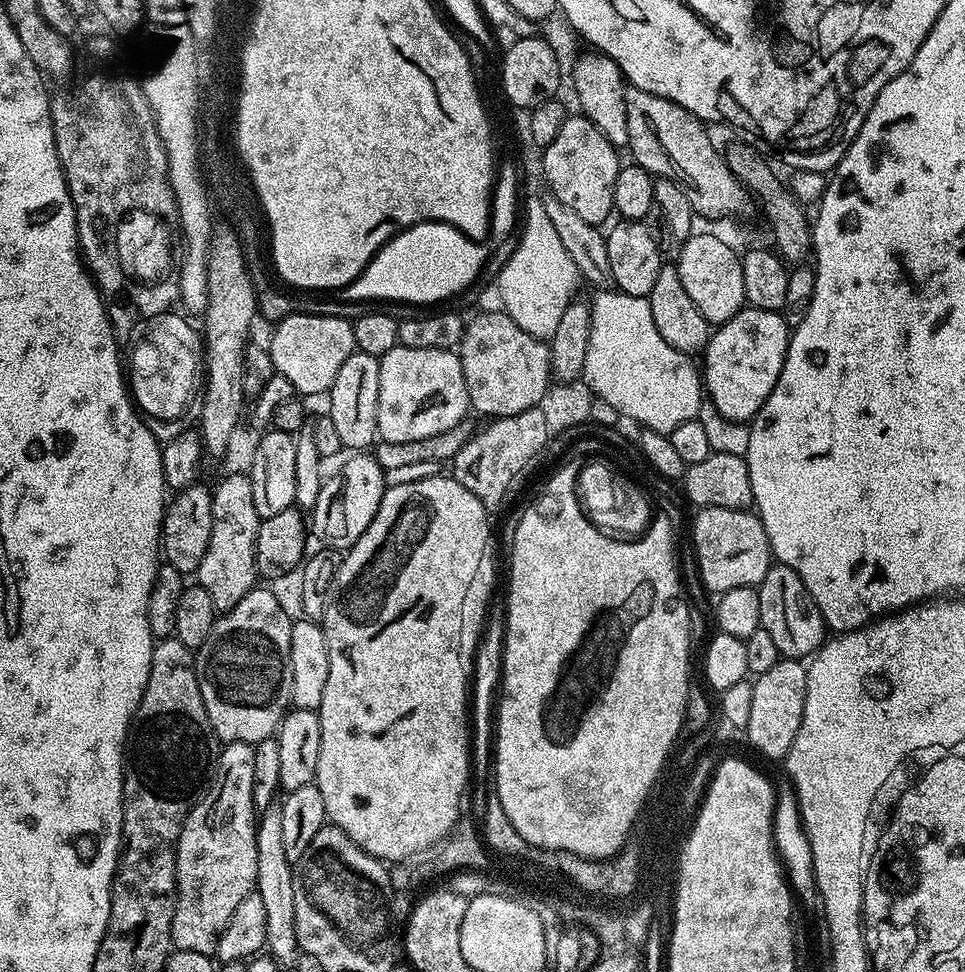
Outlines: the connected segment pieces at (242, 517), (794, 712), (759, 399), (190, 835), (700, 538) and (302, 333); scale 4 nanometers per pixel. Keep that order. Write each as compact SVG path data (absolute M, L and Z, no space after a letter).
M247 471L232 472L221 478L212 488L212 513L214 526L210 530L210 546L206 546L206 558L194 574L195 579L210 594L217 613L229 612L251 588L257 587L256 539L261 518L254 510L253 487Z
M782 658L766 674L755 677L751 681L754 698L750 702L750 722L746 729L747 743L752 743L764 756L772 760L783 761L788 755L790 746L794 742L794 734L798 734L798 726L802 726L802 710L806 706L806 678L808 669L799 659Z
M747 306L709 335L708 347L702 353L702 388L718 414L732 421L751 421L782 374L789 339L790 325L780 312Z
M246 742L224 744L208 789L184 817L176 843L176 909L172 947L212 956L238 902L256 890L258 846L254 806L254 747Z
M701 508L692 520L692 544L696 547L696 564L700 567L700 580L713 594L735 588L756 588L766 570L774 563L772 547L768 544L766 530L760 517L752 510L726 510L725 508Z
M301 310L275 325L272 341L266 344L275 371L295 387L301 397L316 396L331 389L342 362L356 351L353 321L342 316L313 316L311 311Z

